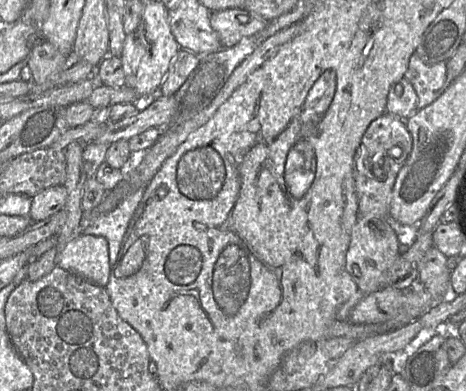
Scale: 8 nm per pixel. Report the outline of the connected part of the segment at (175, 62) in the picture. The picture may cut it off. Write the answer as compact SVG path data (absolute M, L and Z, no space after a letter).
M180 48L172 59L169 70L160 86L159 94L174 96L190 73L196 68L198 58L196 54Z

